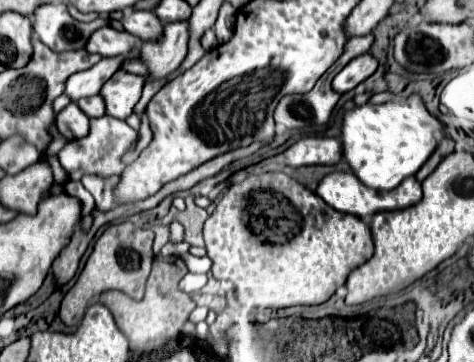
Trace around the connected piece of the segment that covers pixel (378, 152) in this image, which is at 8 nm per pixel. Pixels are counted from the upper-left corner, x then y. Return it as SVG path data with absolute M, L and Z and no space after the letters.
M418 94L406 100L390 100L378 106L364 104L344 116L342 146L344 160L352 172L374 190L392 190L404 178L414 176L420 166L436 150L444 132L444 124L432 116Z

